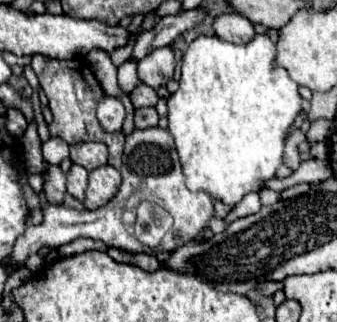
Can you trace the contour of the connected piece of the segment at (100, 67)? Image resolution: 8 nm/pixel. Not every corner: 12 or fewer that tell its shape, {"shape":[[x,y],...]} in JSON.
{"shape":[[106,51],[86,55],[104,93],[126,107],[122,133],[134,131],[134,107],[116,83],[116,67]]}

